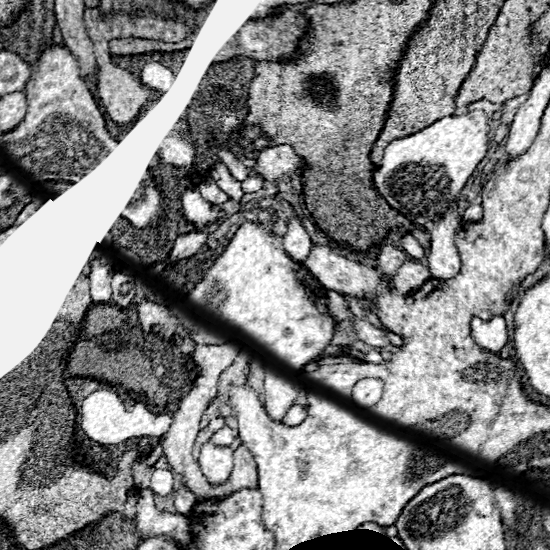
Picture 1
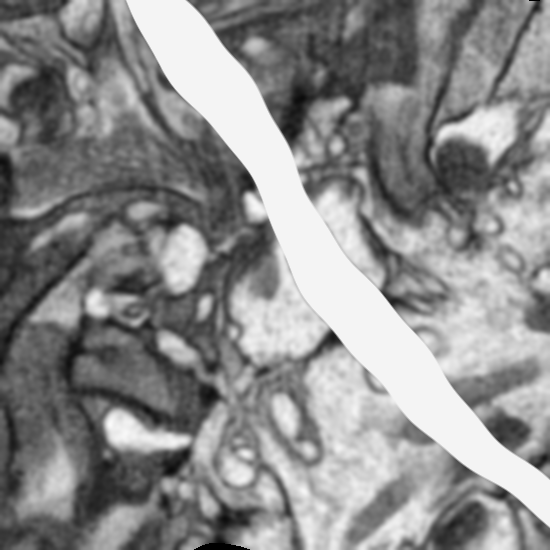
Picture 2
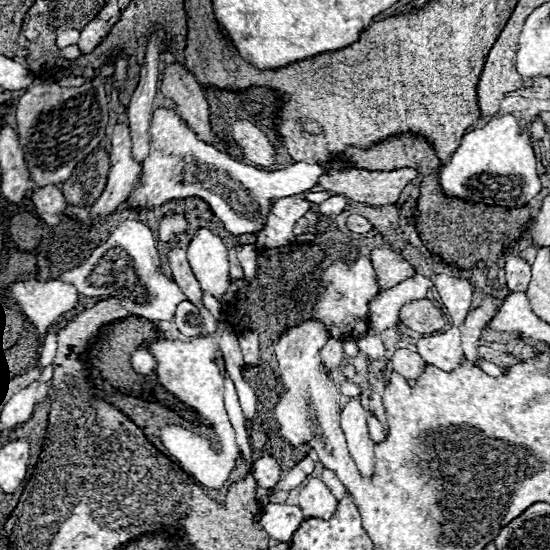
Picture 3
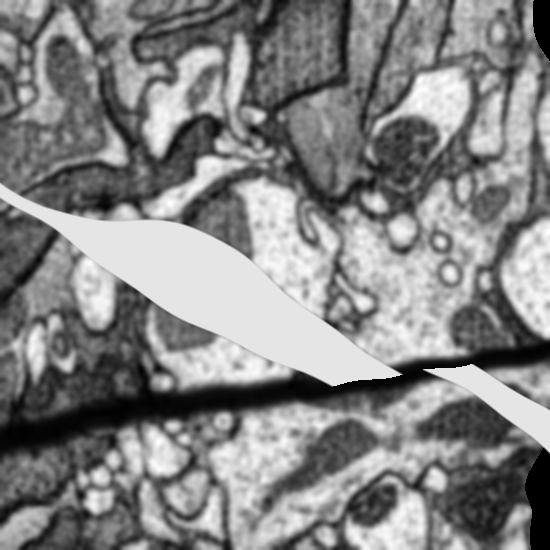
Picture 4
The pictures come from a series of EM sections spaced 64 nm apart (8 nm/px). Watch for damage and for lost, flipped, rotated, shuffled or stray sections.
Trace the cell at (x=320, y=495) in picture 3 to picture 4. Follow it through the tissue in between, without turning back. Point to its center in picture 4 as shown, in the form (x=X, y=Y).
(x=162, y=458)

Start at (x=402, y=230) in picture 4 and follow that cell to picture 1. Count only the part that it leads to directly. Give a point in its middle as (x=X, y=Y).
(x=412, y=276)

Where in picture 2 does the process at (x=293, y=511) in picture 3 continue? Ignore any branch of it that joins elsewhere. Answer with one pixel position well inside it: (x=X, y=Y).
(x=185, y=490)

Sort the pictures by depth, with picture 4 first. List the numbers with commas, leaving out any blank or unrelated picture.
4, 2, 1, 3

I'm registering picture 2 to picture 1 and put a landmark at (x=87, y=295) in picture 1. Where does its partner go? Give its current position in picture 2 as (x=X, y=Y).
(x=80, y=307)

